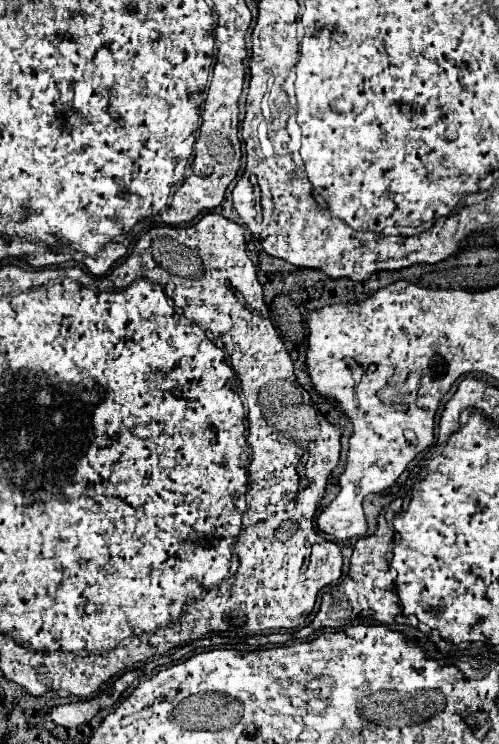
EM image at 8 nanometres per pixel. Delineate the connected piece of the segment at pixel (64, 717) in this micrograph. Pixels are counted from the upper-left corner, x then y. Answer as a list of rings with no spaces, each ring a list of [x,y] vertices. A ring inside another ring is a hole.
[[[103,692],[103,694],[97,694],[97,696],[87,698],[87,700],[59,704],[53,708],[51,718],[55,724],[59,724],[63,728],[75,728],[75,726],[87,724],[99,710],[113,706],[113,704],[115,704],[115,700]]]

